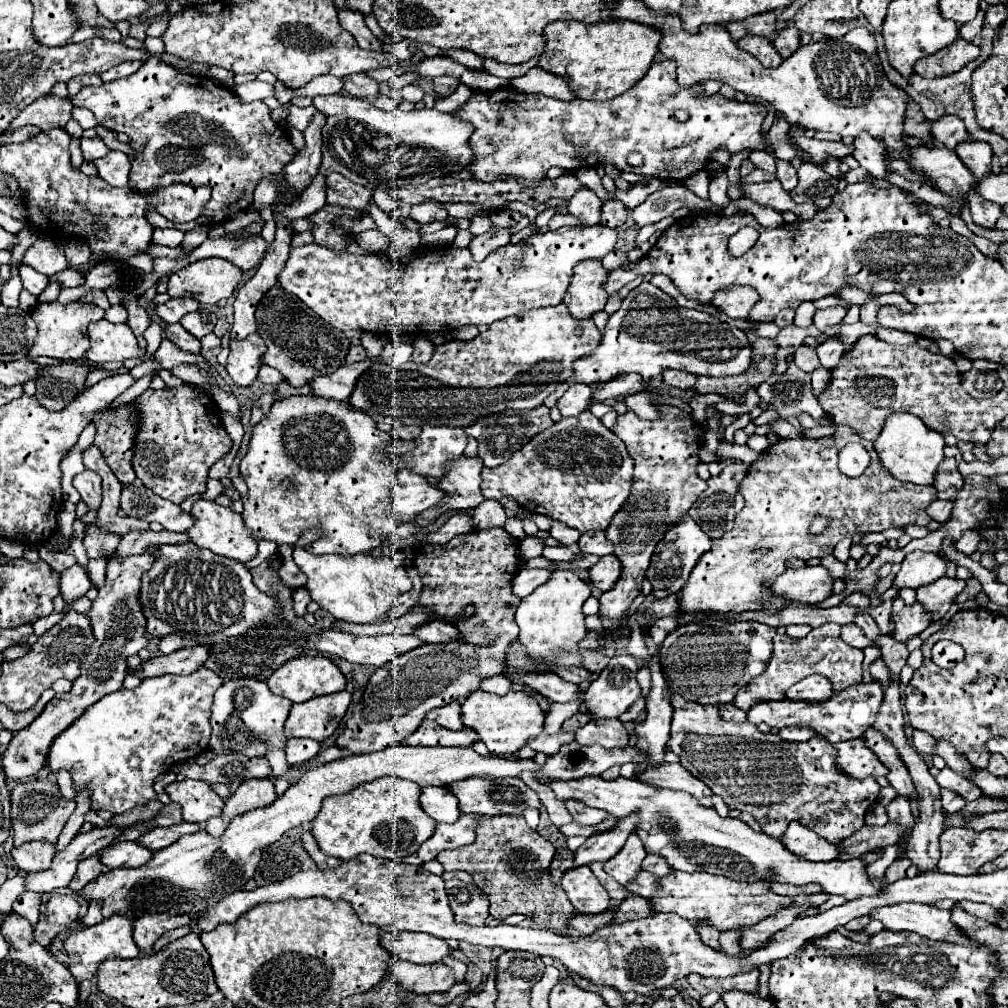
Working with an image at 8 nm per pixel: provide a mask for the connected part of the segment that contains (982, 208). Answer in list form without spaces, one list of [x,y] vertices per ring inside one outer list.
[[[975,186],[971,188],[971,194],[967,194],[967,202],[969,202],[973,222],[977,226],[995,228],[995,222],[1001,216],[1001,206],[995,206],[993,202],[987,202],[983,196],[979,196]]]

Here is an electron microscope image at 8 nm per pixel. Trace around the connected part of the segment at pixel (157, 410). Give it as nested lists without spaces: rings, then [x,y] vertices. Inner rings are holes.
[[[193,384],[177,388],[147,388],[131,402],[139,416],[133,468],[137,478],[165,500],[181,504],[191,494],[205,492],[207,470],[231,448],[231,438],[221,424],[221,412],[213,398]]]

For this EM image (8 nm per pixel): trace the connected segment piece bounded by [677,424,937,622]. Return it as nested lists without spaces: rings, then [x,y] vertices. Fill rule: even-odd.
[[[839,424],[831,440],[831,446],[823,446],[817,438],[779,440],[749,466],[739,486],[745,508],[737,514],[733,530],[713,540],[711,550],[695,564],[687,586],[679,590],[679,622],[683,622],[685,616],[695,618],[695,614],[719,614],[721,618],[735,618],[743,612],[777,614],[793,602],[773,598],[763,584],[783,574],[789,558],[823,558],[831,554],[843,538],[883,532],[895,526],[929,524],[931,518],[925,510],[929,502],[937,498],[933,486],[915,486],[891,478],[873,448],[869,448],[871,464],[867,472],[849,478],[837,468],[837,454],[845,444],[861,440],[849,426]],[[819,516],[825,516],[829,526],[821,534],[811,534],[809,526]],[[757,600],[765,600],[769,606],[759,606]]]

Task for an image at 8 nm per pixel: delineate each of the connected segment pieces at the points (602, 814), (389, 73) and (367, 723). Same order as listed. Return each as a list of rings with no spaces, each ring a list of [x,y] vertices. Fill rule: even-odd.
[[[567,800],[565,806],[571,812],[571,816],[583,826],[595,826],[595,824],[603,822],[603,818],[609,818],[609,814],[605,810],[589,808],[589,806],[585,806],[583,802],[577,802],[577,800]]]
[[[392,68],[377,69],[369,72],[368,74],[371,76],[371,78],[377,80],[379,84],[382,82],[387,82],[390,84],[391,80],[393,80],[393,78],[397,78],[398,76],[394,73]]]
[[[505,528],[459,534],[445,546],[423,544],[413,556],[413,566],[423,582],[419,604],[441,618],[451,618],[451,624],[463,630],[467,642],[423,644],[377,668],[369,678],[363,702],[353,706],[351,718],[337,738],[337,746],[351,754],[377,752],[399,744],[419,728],[427,710],[447,706],[455,700],[463,702],[471,692],[479,690],[485,678],[503,672],[507,650],[519,634],[515,608],[521,598],[511,592],[511,580],[523,562],[519,556],[519,540]],[[469,604],[475,606],[475,612],[473,616],[463,616]]]

